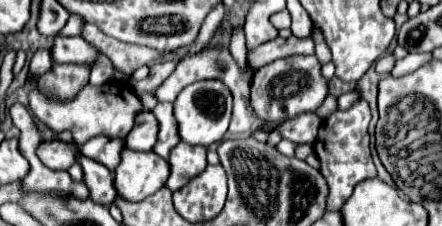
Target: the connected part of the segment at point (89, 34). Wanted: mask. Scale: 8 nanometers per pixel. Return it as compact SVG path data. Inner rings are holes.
M85 24L83 30L81 30L81 38L85 38L91 46L95 46L99 52L103 52L115 64L115 68L123 70L129 76L139 66L151 64L151 62L159 60L161 56L169 54L167 50L159 52L159 50L151 50L147 46L135 46L135 44L119 42L119 40L115 40L111 36L105 36L103 32L99 32L95 24Z

